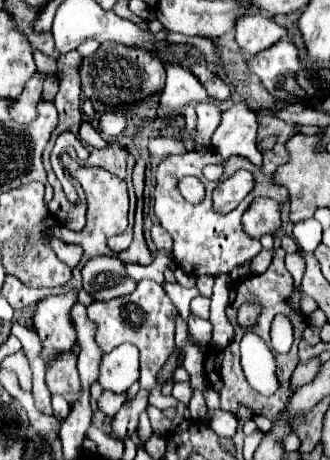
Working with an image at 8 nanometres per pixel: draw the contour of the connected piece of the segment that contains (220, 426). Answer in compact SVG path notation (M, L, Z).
M210 410L208 416L206 416L206 422L220 436L232 438L236 434L236 430L238 430L238 420L234 418L232 412L226 412L226 410Z

